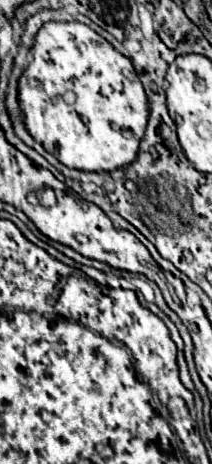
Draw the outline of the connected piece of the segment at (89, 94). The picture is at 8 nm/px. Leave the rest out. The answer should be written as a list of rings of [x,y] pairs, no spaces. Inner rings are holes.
[[[78,21],[46,23],[36,35],[32,53],[34,61],[26,67],[18,85],[18,103],[30,135],[60,163],[72,169],[100,173],[130,165],[138,155],[138,145],[144,137],[150,115],[150,103],[132,61],[116,51],[94,29]],[[66,93],[74,95],[70,103],[64,97]]]

